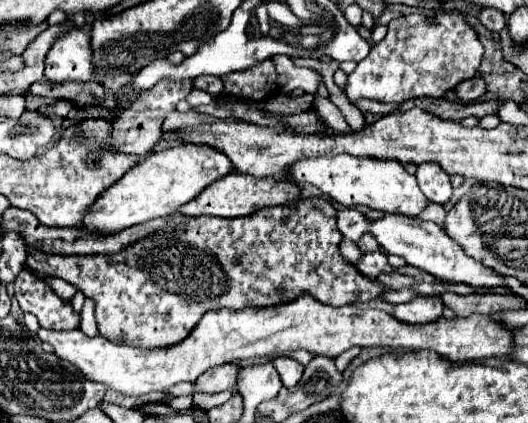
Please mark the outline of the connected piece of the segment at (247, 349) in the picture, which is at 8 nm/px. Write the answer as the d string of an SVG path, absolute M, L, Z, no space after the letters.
M301 295L295 301L275 305L275 307L247 307L239 311L231 309L219 309L219 311L207 311L207 315L201 317L201 321L195 325L191 335L183 339L183 343L177 343L175 347L163 347L159 351L143 351L141 347L127 347L127 345L117 345L105 339L103 335L87 337L81 329L73 331L53 331L53 329L39 329L41 341L47 341L53 345L55 355L61 359L67 359L73 363L79 371L83 371L91 381L103 383L123 395L145 395L151 391L161 391L167 393L173 385L183 383L183 381L195 381L199 375L205 371L241 361L241 359L263 359L269 357L271 353L291 353L291 351L311 351L313 355L327 355L327 357L339 357L343 351L351 347L391 347L391 349L433 349L441 357L449 361L467 361L467 359L483 359L483 357L503 357L511 353L511 333L491 319L489 315L469 315L469 317L453 317L453 319L437 319L435 323L425 323L425 325L411 325L395 319L393 315L387 315L377 309L359 309L355 305L343 305L343 307L333 307L325 303L317 303L315 297L311 295Z

